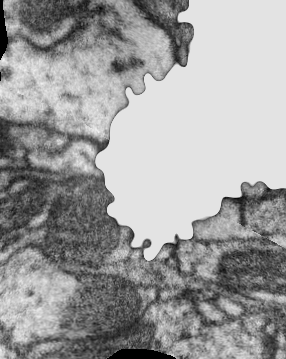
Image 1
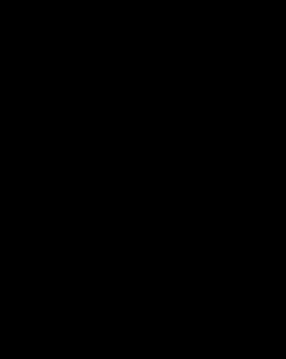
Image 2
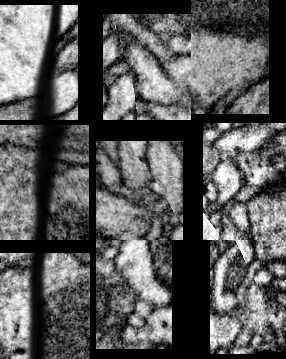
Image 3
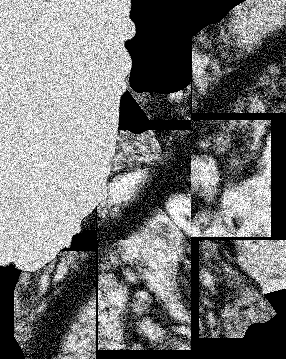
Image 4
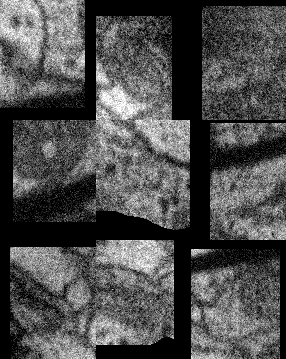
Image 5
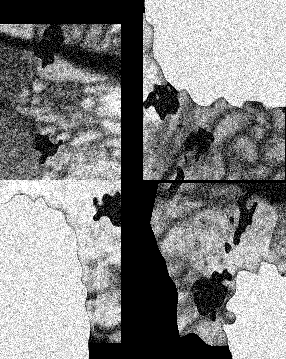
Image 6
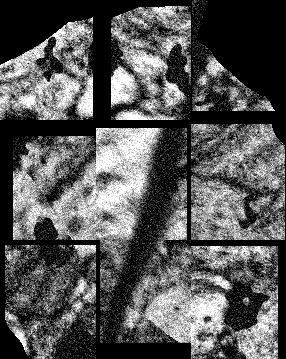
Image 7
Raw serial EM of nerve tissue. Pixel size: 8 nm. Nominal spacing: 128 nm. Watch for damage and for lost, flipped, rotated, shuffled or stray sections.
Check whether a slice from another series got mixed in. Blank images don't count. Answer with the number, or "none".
none

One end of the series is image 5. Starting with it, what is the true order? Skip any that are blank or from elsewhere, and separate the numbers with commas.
5, 7, 1, 6, 4, 3

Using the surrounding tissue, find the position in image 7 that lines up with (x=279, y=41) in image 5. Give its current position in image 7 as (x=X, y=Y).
(x=28, y=301)

